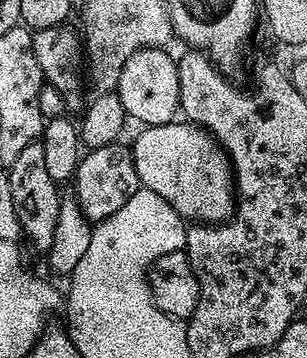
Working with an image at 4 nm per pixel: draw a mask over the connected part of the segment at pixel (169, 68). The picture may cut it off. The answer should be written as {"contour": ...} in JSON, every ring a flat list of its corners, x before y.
{"contour":[[148,46,139,52,135,52,125,64,123,72,119,72,119,84,116,93,119,100,123,100,123,108,130,119,141,122,142,127,158,126,174,121,178,117,181,101,179,100,179,72,174,55,168,54,168,49]]}

